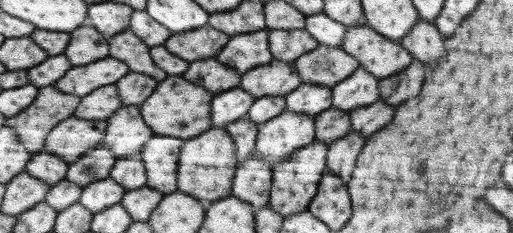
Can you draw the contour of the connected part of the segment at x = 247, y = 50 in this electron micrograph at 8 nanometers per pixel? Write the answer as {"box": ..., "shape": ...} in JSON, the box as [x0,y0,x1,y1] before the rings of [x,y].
{"box":[215,30,273,75],"shape":[[[270,30],[247,32],[230,37],[229,42],[215,56],[221,64],[239,72],[239,75],[251,71],[251,68],[269,64],[273,59],[270,52]]]}

